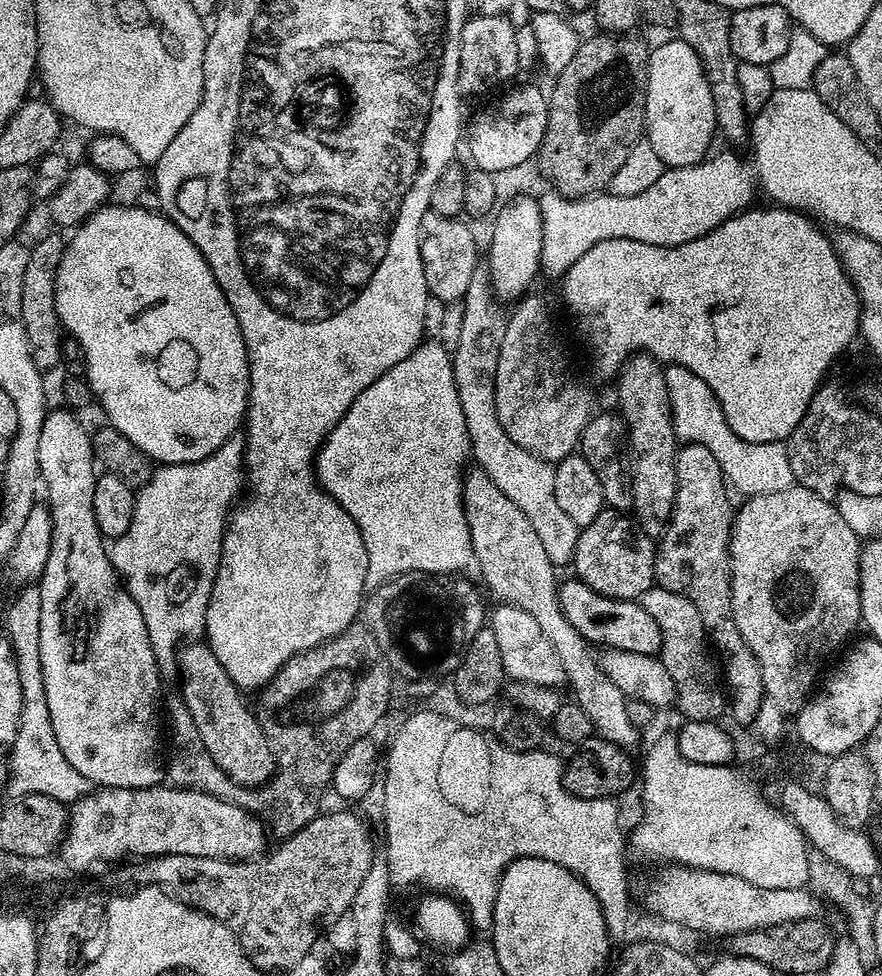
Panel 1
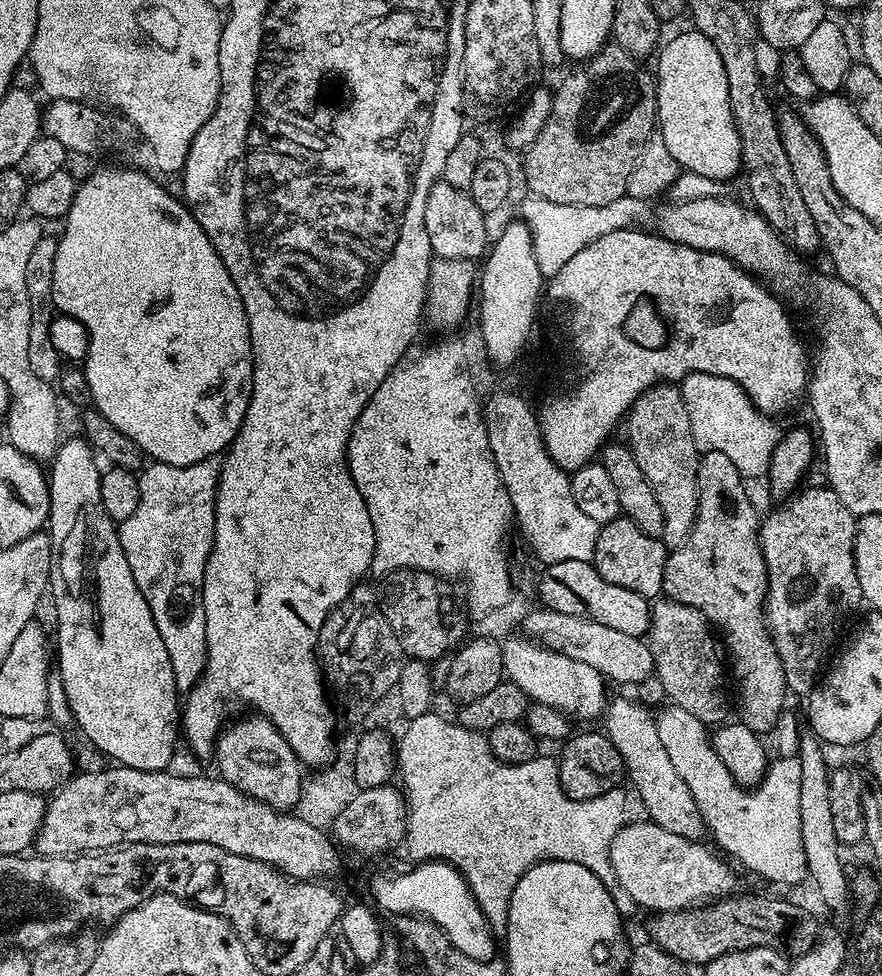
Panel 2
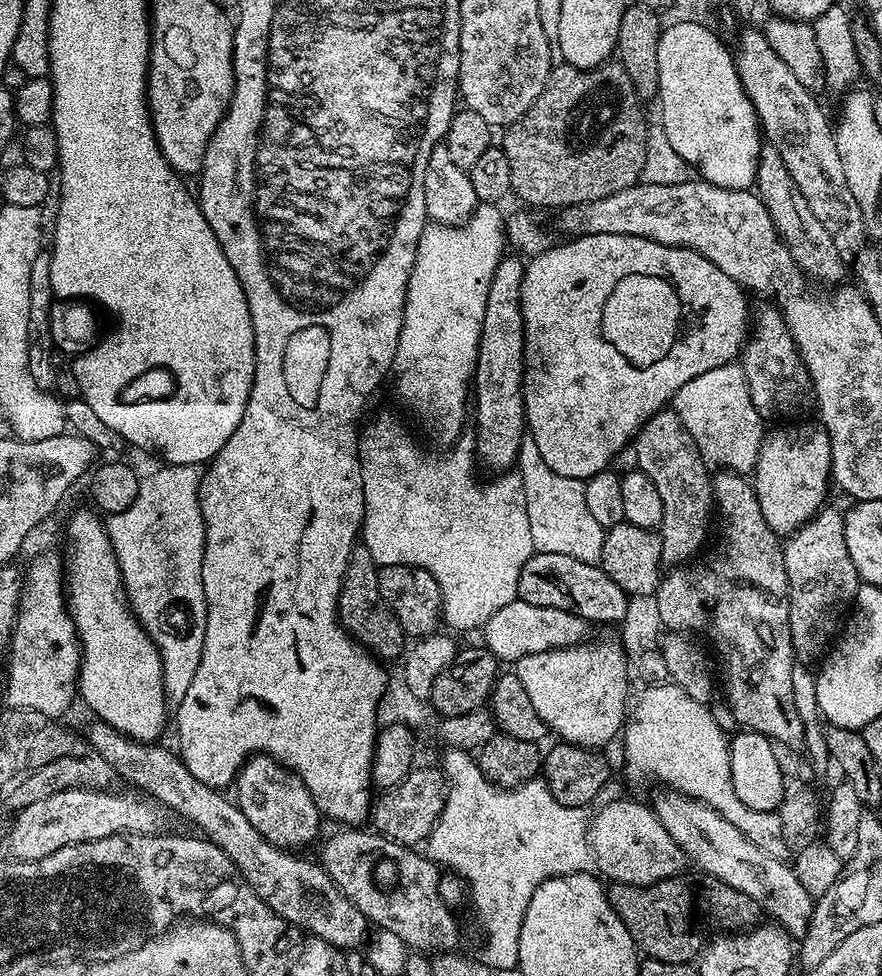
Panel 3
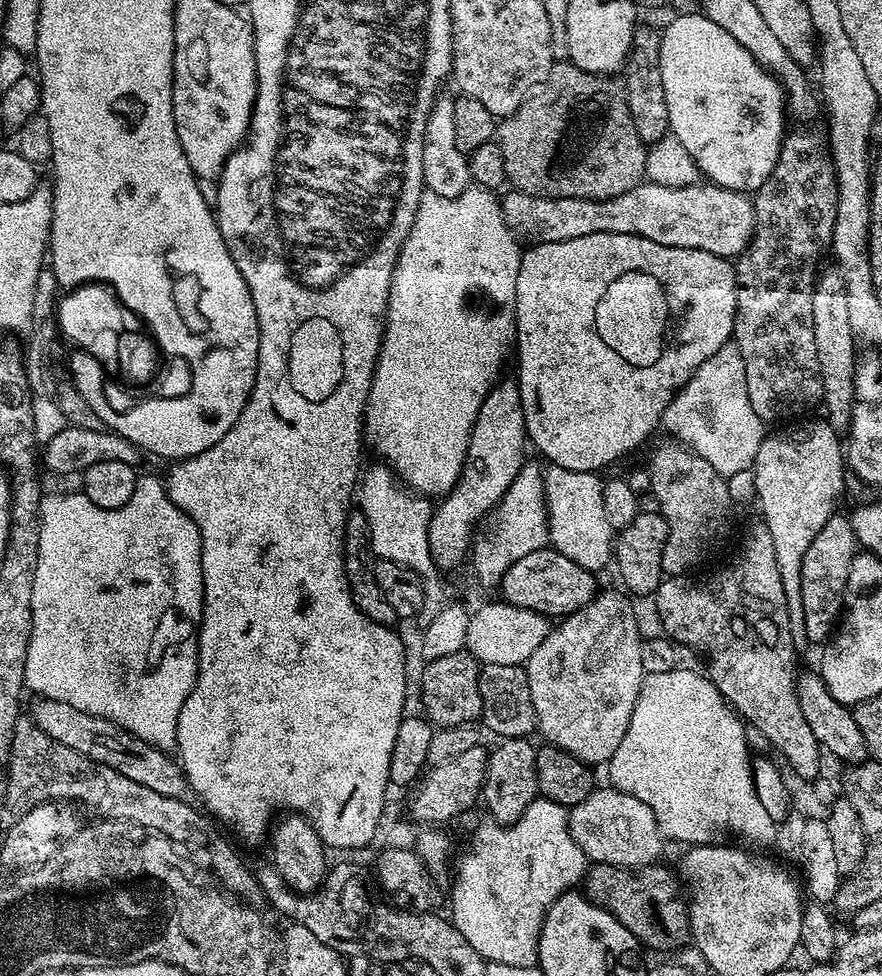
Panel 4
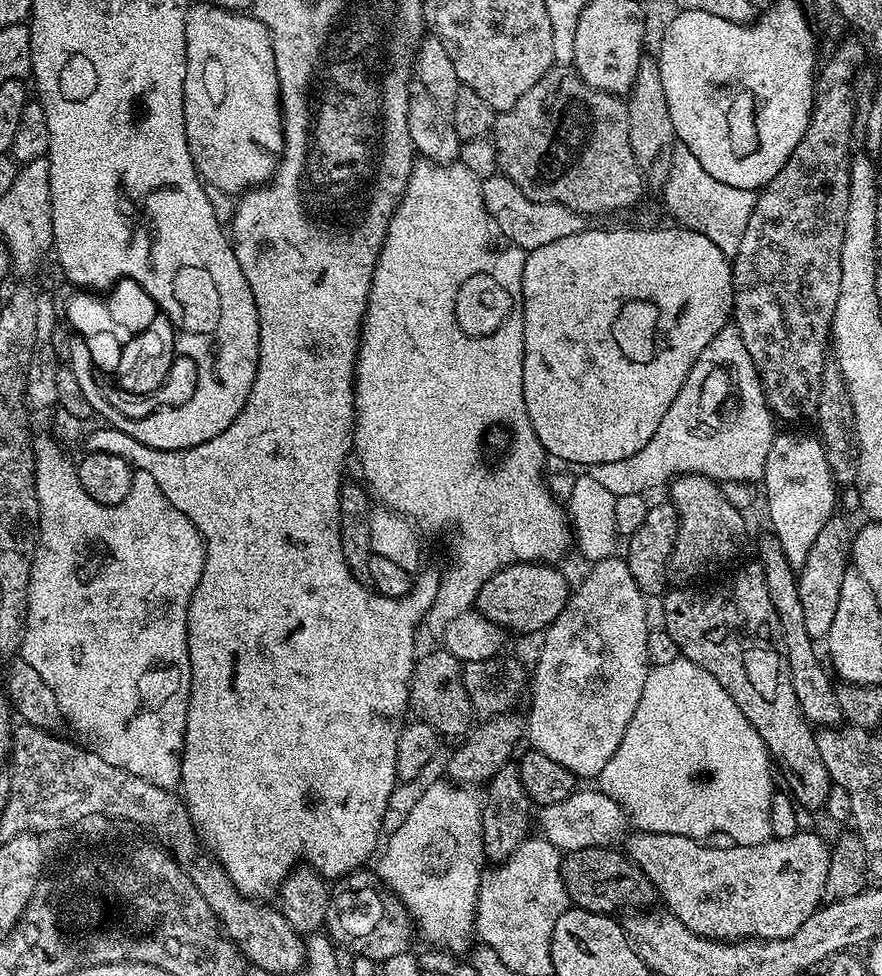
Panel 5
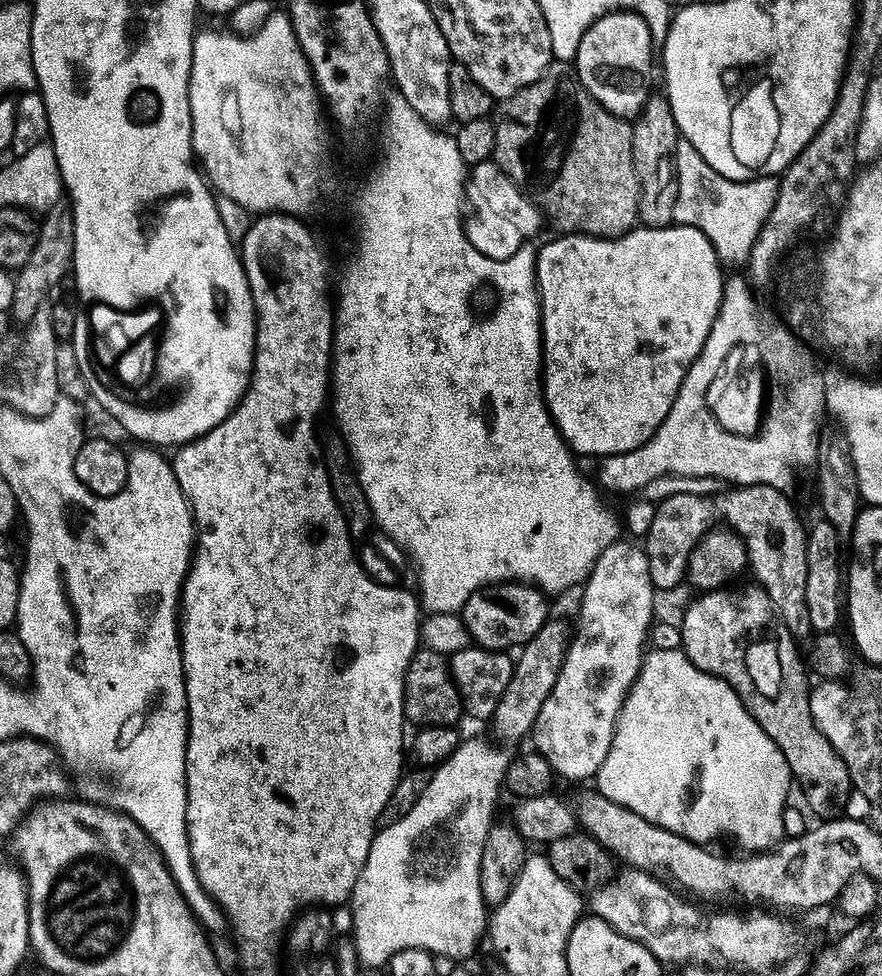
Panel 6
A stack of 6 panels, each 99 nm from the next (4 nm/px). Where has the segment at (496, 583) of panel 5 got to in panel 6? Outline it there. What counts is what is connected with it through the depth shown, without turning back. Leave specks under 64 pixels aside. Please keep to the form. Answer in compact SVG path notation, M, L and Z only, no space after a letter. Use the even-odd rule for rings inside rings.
M505 582L477 588L471 594L458 615L468 631L469 641L475 647L488 648L492 652L519 649L550 619L549 597L528 582Z

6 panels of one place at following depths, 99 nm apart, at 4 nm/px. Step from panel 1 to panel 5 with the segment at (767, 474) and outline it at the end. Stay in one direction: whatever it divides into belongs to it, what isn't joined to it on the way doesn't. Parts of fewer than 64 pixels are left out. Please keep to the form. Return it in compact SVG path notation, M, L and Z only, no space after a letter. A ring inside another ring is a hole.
M729 322L721 332L714 334L714 338L710 338L710 346L698 354L696 365L690 374L686 374L682 390L678 390L678 398L670 402L670 410L666 410L658 430L654 430L654 438L650 438L650 442L646 442L638 454L622 458L622 462L614 465L614 491L617 496L648 494L651 488L663 489L676 477L690 474L708 476L717 482L737 480L751 484L763 481L766 456L778 435L775 423L774 413L764 397L760 376L746 351L746 342L742 342L742 334L735 323ZM720 367L732 371L735 400L737 396L736 417L729 424L715 424L712 421L715 419L709 418L700 407L702 386L710 383L713 379L712 371Z

